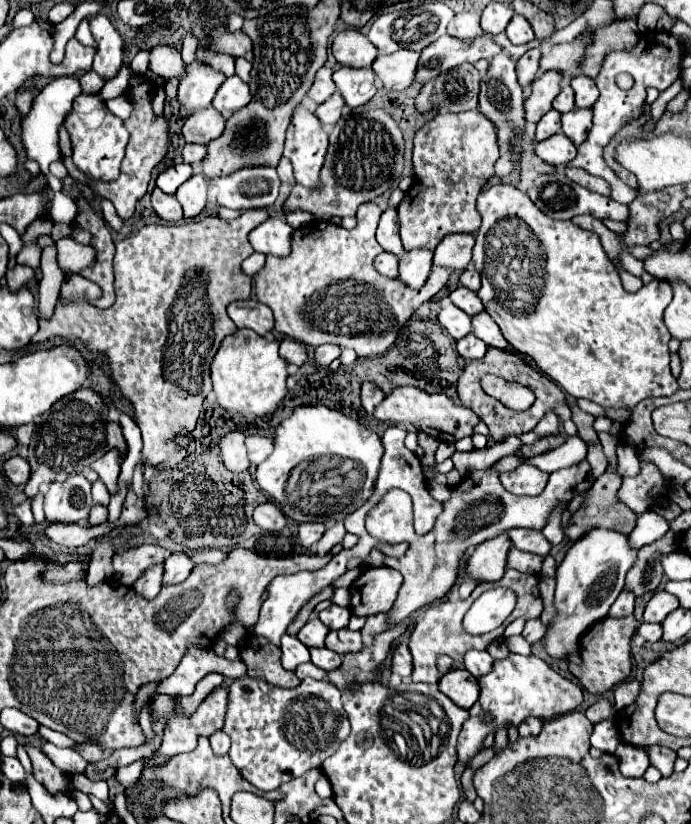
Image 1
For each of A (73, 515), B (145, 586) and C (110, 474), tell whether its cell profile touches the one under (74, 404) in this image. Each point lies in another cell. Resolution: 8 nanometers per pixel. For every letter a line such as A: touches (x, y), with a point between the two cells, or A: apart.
A: touches (65, 479)
B: apart
C: touches (106, 452)

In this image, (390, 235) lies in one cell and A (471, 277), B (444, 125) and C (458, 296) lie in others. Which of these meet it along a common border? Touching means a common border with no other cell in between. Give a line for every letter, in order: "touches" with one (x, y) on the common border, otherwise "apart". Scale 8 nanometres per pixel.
A: apart
B: touches (399, 231)
C: apart

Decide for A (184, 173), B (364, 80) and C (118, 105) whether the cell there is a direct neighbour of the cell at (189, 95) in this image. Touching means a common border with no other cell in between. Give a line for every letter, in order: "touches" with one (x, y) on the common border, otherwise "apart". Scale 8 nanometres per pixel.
A: apart
B: apart
C: apart

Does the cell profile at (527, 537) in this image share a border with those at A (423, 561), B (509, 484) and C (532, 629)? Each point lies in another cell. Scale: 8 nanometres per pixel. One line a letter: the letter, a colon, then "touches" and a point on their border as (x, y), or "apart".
A: touches (522, 526)
B: apart
C: apart

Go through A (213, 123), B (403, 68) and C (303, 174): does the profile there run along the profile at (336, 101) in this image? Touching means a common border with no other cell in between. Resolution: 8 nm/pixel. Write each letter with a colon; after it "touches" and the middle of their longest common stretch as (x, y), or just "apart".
A: apart
B: apart
C: touches (320, 122)

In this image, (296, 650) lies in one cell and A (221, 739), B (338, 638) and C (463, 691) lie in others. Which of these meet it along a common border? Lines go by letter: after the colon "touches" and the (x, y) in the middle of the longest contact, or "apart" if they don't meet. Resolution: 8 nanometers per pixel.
A: apart
B: apart
C: apart

